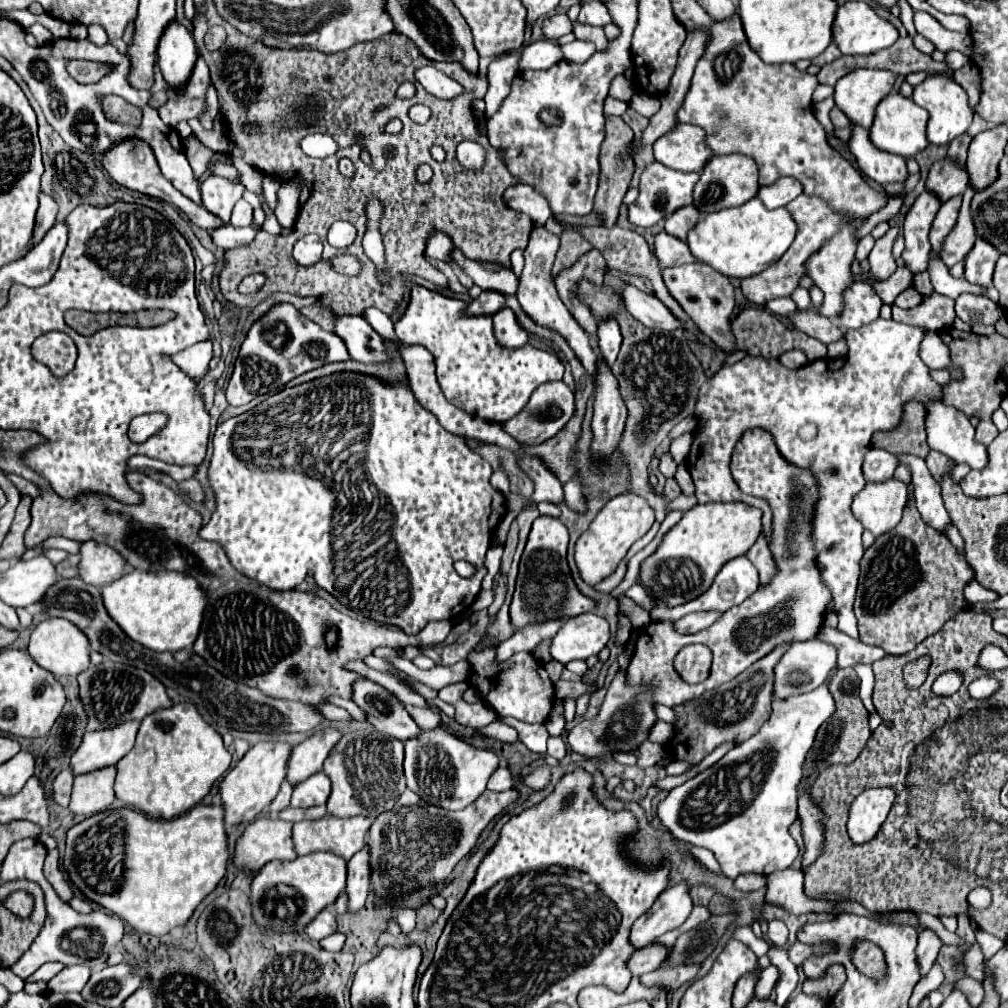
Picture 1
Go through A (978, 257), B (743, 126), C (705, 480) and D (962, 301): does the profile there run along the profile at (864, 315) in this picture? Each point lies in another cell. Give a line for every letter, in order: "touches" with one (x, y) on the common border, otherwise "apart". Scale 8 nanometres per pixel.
A: apart
B: touches (842, 298)
C: touches (862, 325)
D: apart

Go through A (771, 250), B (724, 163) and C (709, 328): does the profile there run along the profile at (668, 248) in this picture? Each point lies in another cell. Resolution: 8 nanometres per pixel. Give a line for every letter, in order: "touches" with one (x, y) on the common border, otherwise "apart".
A: touches (690, 251)
B: apart
C: touches (679, 264)

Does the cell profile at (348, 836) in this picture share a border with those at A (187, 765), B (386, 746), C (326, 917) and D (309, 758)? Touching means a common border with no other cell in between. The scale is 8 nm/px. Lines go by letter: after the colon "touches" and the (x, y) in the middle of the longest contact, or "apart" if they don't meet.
A: apart
B: touches (350, 817)
C: apart
D: apart

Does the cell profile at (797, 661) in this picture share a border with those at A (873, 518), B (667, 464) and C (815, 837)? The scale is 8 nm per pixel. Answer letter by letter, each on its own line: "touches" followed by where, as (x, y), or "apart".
A: apart
B: apart
C: apart

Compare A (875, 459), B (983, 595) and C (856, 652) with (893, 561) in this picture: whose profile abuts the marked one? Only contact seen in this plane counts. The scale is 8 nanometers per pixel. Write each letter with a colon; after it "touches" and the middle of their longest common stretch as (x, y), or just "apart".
A: apart
B: touches (965, 594)
C: touches (874, 646)

